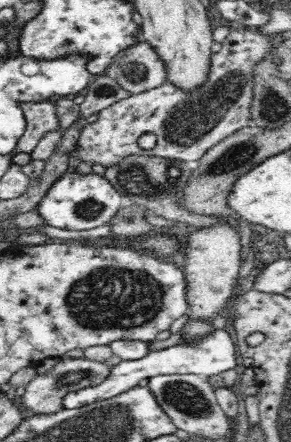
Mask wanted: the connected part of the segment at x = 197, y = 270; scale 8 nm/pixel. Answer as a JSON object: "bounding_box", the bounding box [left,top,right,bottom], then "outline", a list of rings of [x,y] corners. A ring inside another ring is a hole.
{"bounding_box":[186,221,241,319],"outline":[[[222,221],[214,227],[200,227],[189,238],[186,259],[186,284],[188,284],[188,304],[195,319],[214,317],[222,314],[225,305],[230,303],[230,295],[236,283],[240,269],[239,251],[241,248],[241,236],[225,225]]]}

